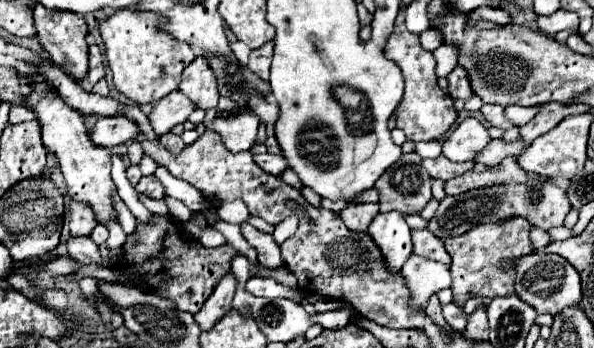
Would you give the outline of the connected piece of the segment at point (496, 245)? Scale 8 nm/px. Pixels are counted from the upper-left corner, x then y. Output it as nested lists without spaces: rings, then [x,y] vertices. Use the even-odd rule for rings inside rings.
[[[507,219],[505,223],[483,223],[467,231],[459,237],[449,237],[445,241],[445,249],[451,255],[451,289],[453,289],[453,303],[463,309],[465,301],[477,295],[485,297],[505,297],[513,295],[513,273],[497,269],[501,259],[515,259],[531,253],[531,239],[529,239],[529,223],[519,219]]]

